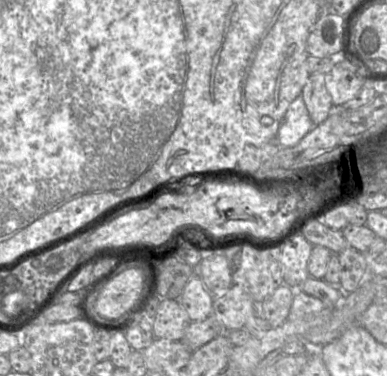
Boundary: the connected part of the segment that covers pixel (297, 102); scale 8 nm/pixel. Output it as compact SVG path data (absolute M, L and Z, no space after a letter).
M300 95L289 106L279 128L277 141L282 147L293 147L315 126Z

